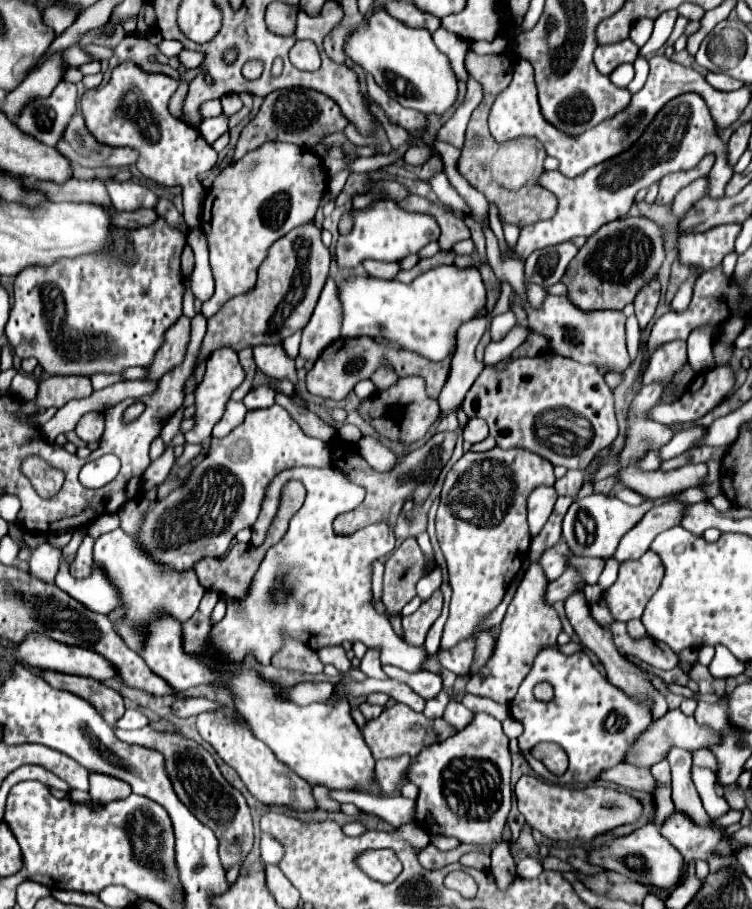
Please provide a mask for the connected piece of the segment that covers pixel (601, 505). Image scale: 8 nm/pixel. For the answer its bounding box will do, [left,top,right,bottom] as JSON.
[563,492,669,558]

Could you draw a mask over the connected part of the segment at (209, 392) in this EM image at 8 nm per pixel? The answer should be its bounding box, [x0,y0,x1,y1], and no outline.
[185,348,245,444]

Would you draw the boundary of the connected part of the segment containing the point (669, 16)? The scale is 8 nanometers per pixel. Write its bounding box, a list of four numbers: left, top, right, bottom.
[639,9,679,56]

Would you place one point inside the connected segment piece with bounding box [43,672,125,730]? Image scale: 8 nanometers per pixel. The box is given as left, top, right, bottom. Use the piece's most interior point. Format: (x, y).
(106, 701)

